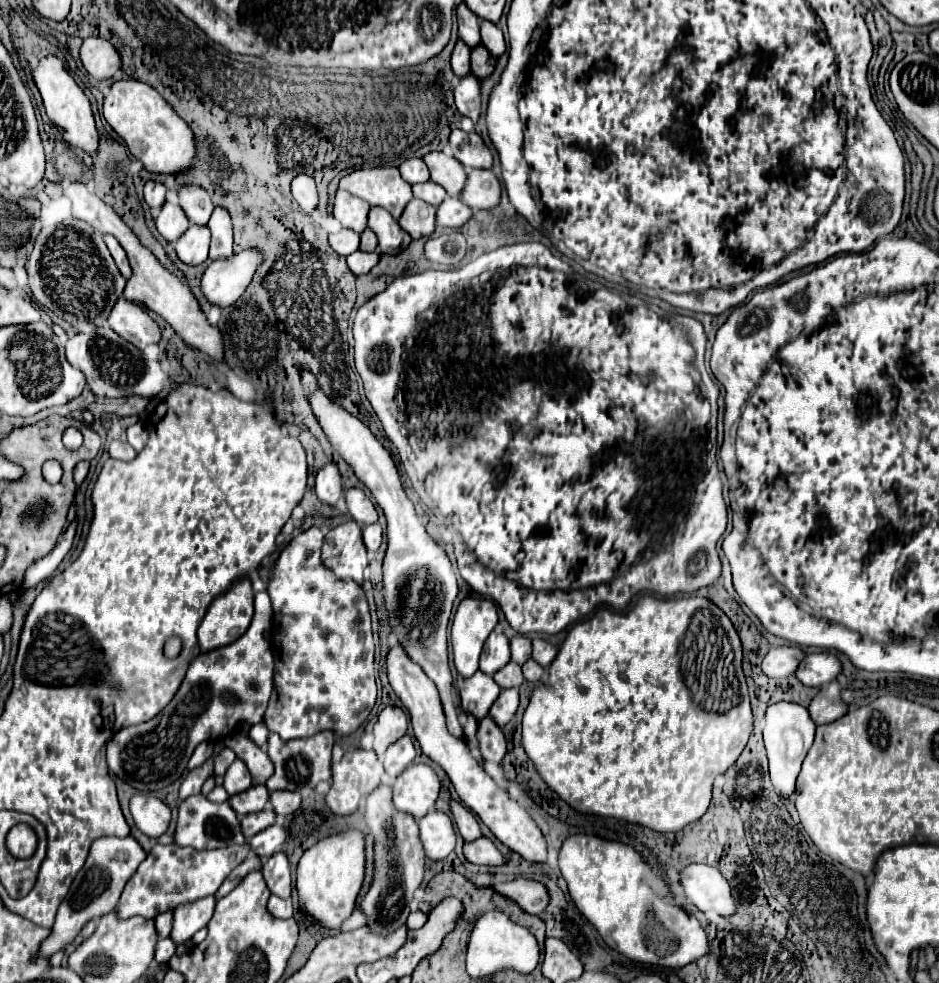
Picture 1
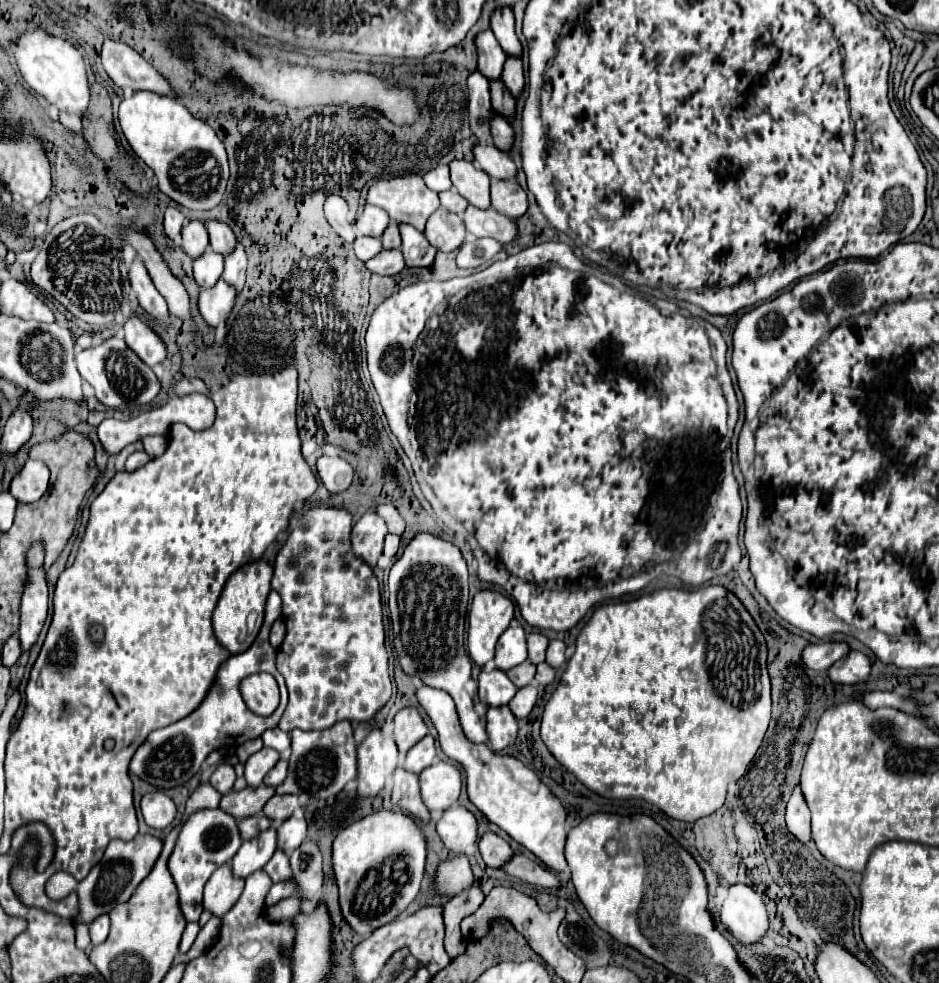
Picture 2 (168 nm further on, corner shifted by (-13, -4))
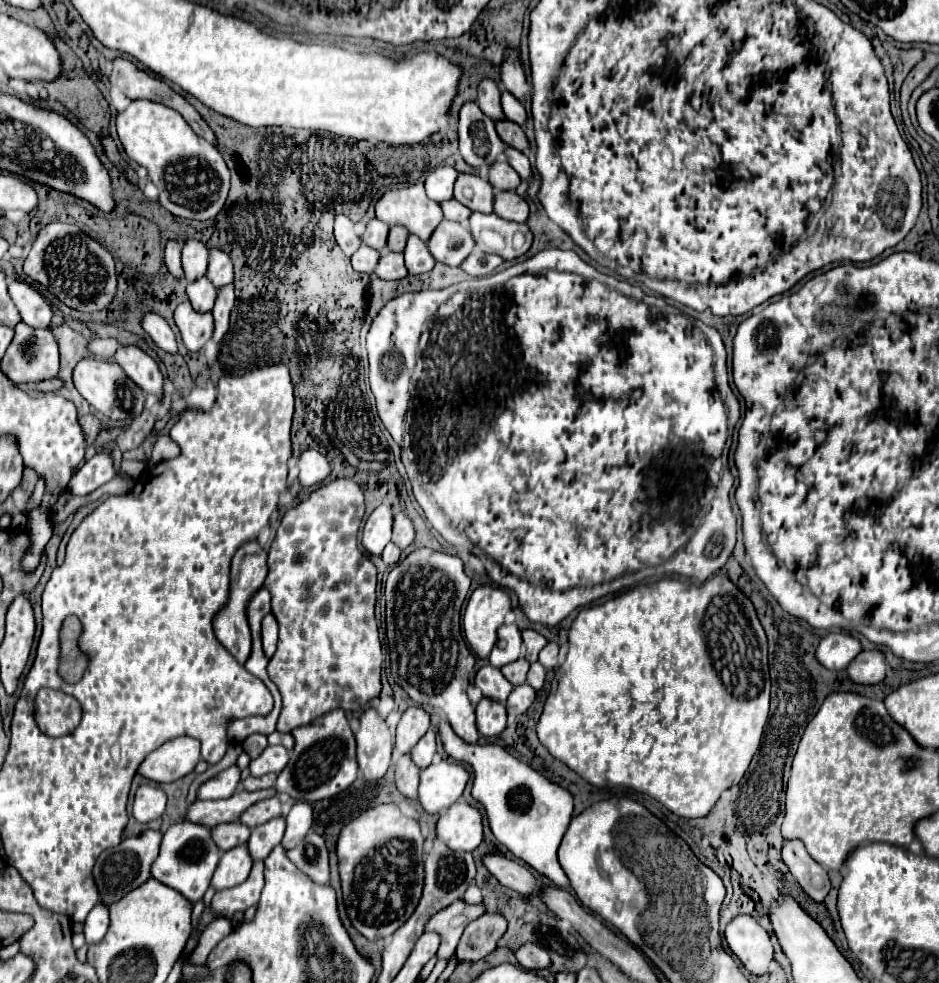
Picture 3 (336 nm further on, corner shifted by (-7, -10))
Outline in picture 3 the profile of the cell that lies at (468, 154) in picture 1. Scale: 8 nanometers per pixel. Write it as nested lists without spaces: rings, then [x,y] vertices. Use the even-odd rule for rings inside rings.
[[[496,161],[492,165],[492,169],[488,169],[488,181],[492,183],[494,189],[508,191],[508,189],[516,189],[518,187],[520,177],[518,177],[518,173],[508,163]]]

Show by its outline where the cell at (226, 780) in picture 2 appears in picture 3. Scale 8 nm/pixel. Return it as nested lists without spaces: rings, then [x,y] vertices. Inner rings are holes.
[[[232,765],[222,773],[218,773],[216,777],[212,777],[210,781],[206,781],[198,789],[198,799],[228,799],[236,791],[238,781],[240,781],[240,769]]]

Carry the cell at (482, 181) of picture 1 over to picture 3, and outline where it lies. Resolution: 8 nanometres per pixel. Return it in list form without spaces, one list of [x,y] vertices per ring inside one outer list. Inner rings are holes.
[[[500,191],[494,195],[494,213],[506,221],[524,223],[528,217],[528,203],[516,191]]]

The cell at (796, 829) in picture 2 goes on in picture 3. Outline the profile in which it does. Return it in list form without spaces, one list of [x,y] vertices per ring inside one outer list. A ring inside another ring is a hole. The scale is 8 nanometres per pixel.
[[[784,839],[782,859],[794,875],[794,879],[800,883],[800,887],[814,901],[824,901],[824,897],[830,891],[828,871],[806,853],[806,847],[804,843],[800,843],[800,839]]]

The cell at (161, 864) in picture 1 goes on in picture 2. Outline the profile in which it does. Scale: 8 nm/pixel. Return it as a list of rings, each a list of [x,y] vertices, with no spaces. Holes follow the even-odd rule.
[[[276,827],[262,831],[258,837],[242,843],[238,853],[232,859],[234,875],[248,877],[250,873],[262,869],[276,851]]]

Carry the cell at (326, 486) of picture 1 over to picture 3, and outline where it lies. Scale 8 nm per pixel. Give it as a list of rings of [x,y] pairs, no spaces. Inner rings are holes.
[[[308,449],[300,455],[300,475],[298,475],[298,481],[308,487],[308,489],[316,489],[318,485],[322,485],[330,473],[332,473],[332,467],[328,463],[328,459],[320,453],[320,451],[314,451],[314,449]]]

